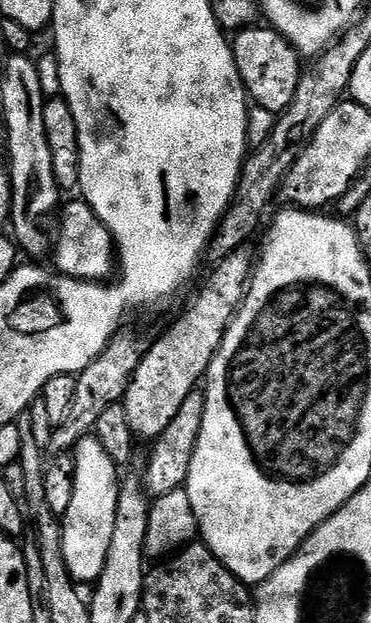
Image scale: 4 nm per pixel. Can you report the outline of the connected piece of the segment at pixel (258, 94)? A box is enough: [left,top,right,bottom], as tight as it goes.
[231,26,305,114]

